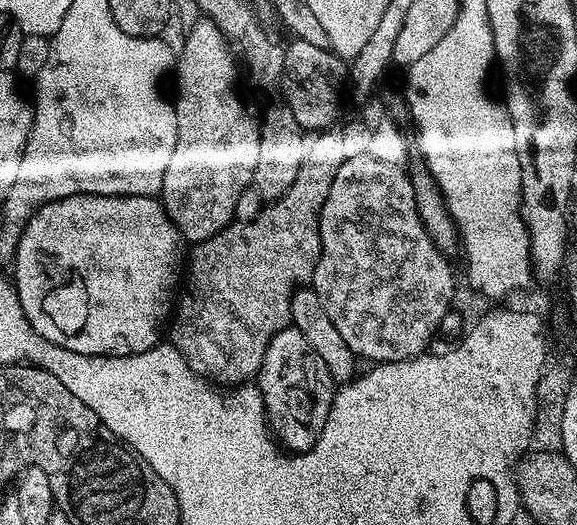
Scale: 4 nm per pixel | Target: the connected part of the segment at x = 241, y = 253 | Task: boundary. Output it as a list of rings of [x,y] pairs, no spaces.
[[[331,127],[319,132],[315,137],[318,138],[315,141],[313,138],[307,144],[304,163],[300,163],[300,171],[296,174],[296,183],[292,183],[292,187],[288,187],[288,191],[284,196],[278,198],[273,203],[263,204],[261,211],[251,221],[235,220],[233,223],[225,225],[216,235],[197,242],[191,248],[194,250],[190,253],[190,262],[187,265],[185,262],[184,285],[186,281],[186,290],[183,293],[181,290],[180,296],[177,298],[176,308],[173,310],[172,320],[168,325],[168,341],[169,344],[180,351],[180,355],[188,363],[188,367],[192,367],[192,371],[196,371],[200,377],[205,377],[207,381],[219,387],[237,387],[253,382],[257,378],[262,366],[262,360],[264,359],[264,351],[268,351],[268,343],[281,329],[287,328],[290,325],[290,300],[295,288],[305,286],[316,271],[317,260],[320,259],[321,255],[321,235],[320,227],[318,226],[321,217],[321,207],[325,197],[328,195],[328,191],[332,188],[332,181],[336,177],[336,171],[346,161],[346,156],[344,155],[344,135],[341,128]]]

